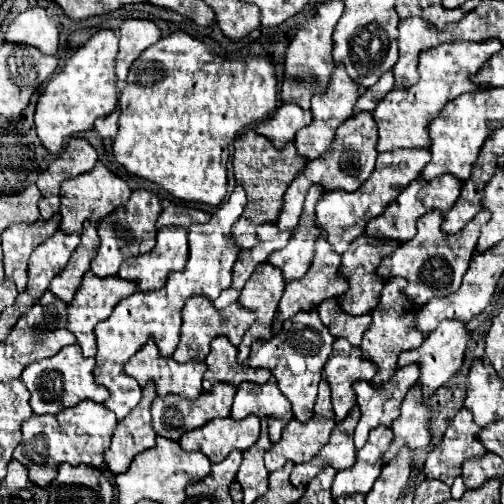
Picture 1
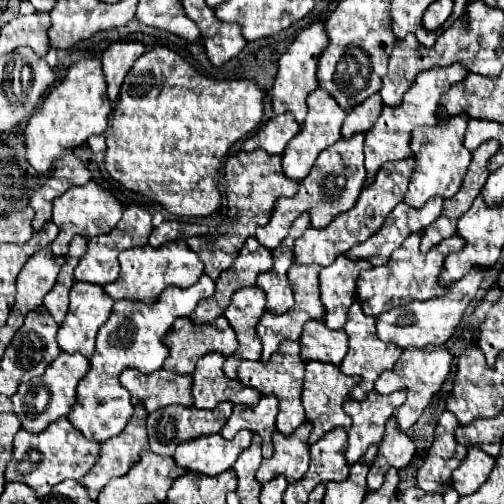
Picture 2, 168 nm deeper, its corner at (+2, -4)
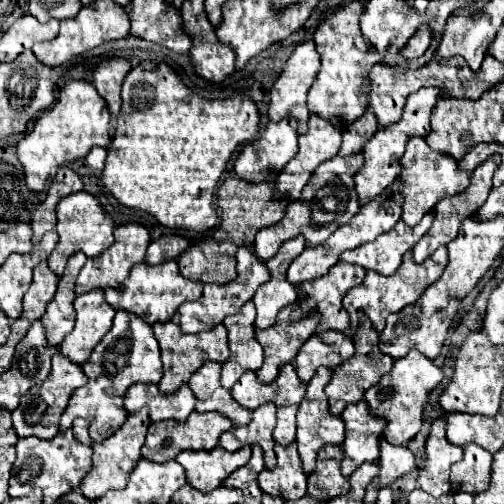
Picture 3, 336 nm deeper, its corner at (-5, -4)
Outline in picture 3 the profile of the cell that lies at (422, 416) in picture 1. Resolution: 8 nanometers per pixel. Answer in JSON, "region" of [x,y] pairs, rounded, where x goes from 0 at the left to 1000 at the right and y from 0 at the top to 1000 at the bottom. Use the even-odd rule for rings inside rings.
{"region":[[[754,869],[754,940],[742,952],[742,964],[754,972],[774,964],[786,948],[817,937],[825,929],[821,901],[806,885],[770,881],[770,873]]]}

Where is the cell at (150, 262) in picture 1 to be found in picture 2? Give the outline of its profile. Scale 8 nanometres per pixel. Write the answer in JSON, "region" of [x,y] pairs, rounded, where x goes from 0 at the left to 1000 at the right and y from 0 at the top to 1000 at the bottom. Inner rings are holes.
{"region":[[[351,476],[343,484],[327,484],[319,492],[260,492],[240,500],[240,548],[224,563],[208,563],[208,583],[216,583],[224,595],[260,595],[260,599],[284,599],[284,603],[308,603],[315,583],[331,567],[351,571],[375,571],[383,567],[395,548],[403,544],[403,520],[395,520],[395,508],[375,496],[375,488],[363,476]]]}

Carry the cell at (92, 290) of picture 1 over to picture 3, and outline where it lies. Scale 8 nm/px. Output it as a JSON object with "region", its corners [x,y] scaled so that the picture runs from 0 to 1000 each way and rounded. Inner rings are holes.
{"region":[[[206,575],[151,587],[147,611],[151,611],[151,647],[123,675],[119,698],[143,718],[167,722],[183,702],[187,687],[222,651],[222,631],[230,615],[222,615],[218,603],[210,603]]]}

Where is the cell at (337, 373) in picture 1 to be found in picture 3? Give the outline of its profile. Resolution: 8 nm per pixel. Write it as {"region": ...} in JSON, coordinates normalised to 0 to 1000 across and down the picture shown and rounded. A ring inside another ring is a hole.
{"region":[[[635,726],[623,742],[623,750],[611,758],[611,774],[607,786],[595,802],[591,813],[591,861],[587,861],[587,877],[591,877],[591,897],[603,921],[603,937],[615,940],[623,933],[627,921],[627,901],[639,885],[647,881],[679,881],[683,877],[683,833],[675,833],[675,825],[659,825],[659,817],[651,817],[651,794],[643,782],[643,766],[659,754],[659,734]]]}

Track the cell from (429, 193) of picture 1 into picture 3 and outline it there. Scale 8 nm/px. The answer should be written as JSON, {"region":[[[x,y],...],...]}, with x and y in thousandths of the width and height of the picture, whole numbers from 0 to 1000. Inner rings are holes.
{"region":[[[849,421],[837,433],[837,440],[821,452],[810,452],[802,437],[790,437],[774,460],[766,460],[762,468],[750,468],[742,480],[679,500],[675,516],[690,524],[710,524],[726,536],[746,536],[762,548],[774,548],[794,528],[798,504],[821,492],[821,484],[849,460],[857,437],[861,437],[861,421]]]}

